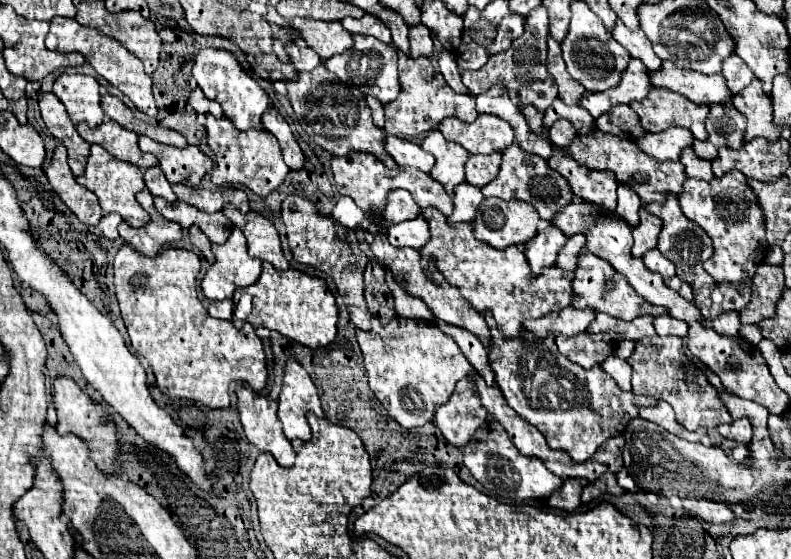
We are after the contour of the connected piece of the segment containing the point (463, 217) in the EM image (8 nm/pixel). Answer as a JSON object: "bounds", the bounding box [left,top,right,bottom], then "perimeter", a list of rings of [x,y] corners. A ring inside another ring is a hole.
{"bounds":[447,183,483,223],"perimeter":[[[461,183],[455,187],[455,197],[453,197],[453,213],[447,217],[447,223],[457,223],[457,221],[473,221],[475,211],[479,207],[479,201],[483,199],[481,189],[471,187],[469,183]]]}

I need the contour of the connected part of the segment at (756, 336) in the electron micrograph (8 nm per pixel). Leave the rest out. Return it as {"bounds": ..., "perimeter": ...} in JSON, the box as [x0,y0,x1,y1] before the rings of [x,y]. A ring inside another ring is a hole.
{"bounds":[741,325,763,345],"perimeter":[[[745,325],[745,327],[741,327],[741,339],[745,339],[747,343],[751,343],[751,345],[757,345],[763,337],[761,337],[761,329],[757,327],[757,325]]]}

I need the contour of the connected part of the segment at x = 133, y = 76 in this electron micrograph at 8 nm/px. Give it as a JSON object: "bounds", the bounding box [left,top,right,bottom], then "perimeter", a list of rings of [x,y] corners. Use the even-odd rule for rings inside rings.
{"bounds":[45,17,159,117],"perimeter":[[[59,17],[59,19],[51,19],[51,29],[47,33],[45,45],[51,51],[59,51],[59,53],[81,53],[85,57],[85,61],[103,79],[107,79],[123,95],[127,95],[139,111],[147,113],[149,117],[157,117],[159,109],[157,109],[157,105],[153,101],[153,95],[151,95],[151,77],[143,71],[143,63],[139,59],[135,59],[131,53],[127,53],[127,49],[119,47],[119,43],[115,43],[115,39],[103,37],[103,35],[99,35],[99,31],[95,31],[91,27],[83,27],[75,19]]]}

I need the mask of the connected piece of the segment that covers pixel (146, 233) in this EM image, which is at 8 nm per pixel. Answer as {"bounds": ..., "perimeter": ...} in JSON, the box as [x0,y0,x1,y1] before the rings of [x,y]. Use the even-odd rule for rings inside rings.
{"bounds":[119,189,181,257],"perimeter":[[[145,189],[139,195],[135,195],[139,205],[149,213],[149,223],[141,229],[133,229],[127,223],[119,225],[119,235],[125,239],[127,245],[135,247],[139,253],[151,257],[157,255],[159,251],[163,251],[167,245],[165,243],[173,243],[177,239],[181,239],[181,227],[177,223],[171,223],[167,219],[163,219],[159,215],[159,211],[155,211],[153,207],[153,195]]]}

